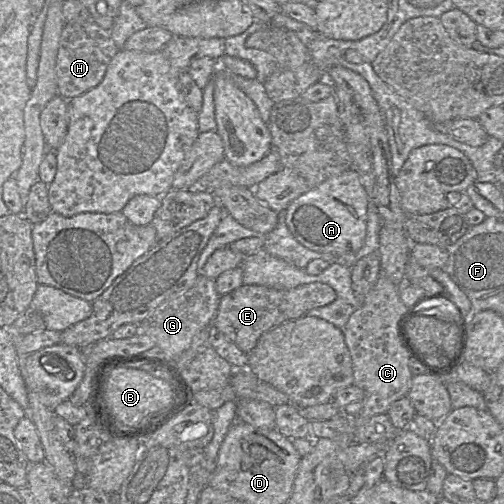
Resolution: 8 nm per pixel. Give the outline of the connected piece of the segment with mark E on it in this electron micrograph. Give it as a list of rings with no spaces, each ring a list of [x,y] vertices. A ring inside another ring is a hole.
[[[325,283],[303,284],[292,289],[276,289],[262,285],[241,285],[232,292],[220,296],[215,326],[241,351],[249,354],[257,345],[260,337],[267,331],[286,321],[305,316],[310,310],[331,304],[336,299],[334,289]]]

